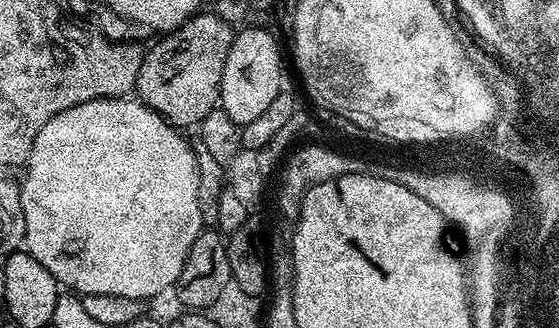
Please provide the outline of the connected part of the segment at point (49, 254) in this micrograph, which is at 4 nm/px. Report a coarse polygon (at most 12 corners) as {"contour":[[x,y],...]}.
{"contour":[[135,98],[45,122],[26,251],[75,294],[174,285],[199,164]]}

